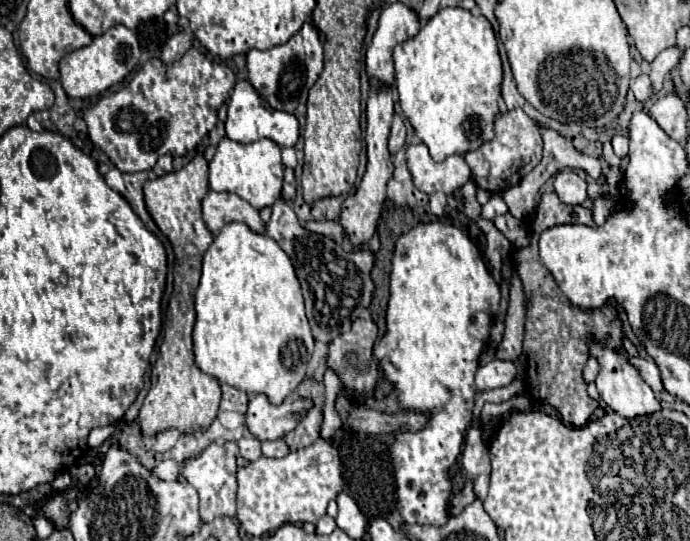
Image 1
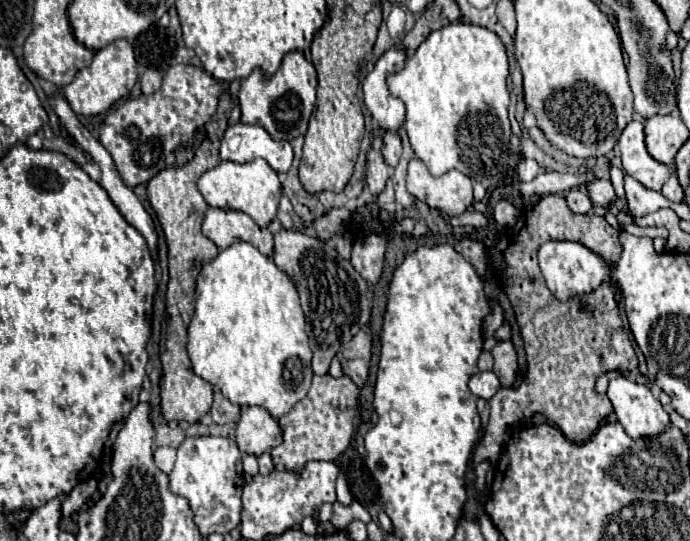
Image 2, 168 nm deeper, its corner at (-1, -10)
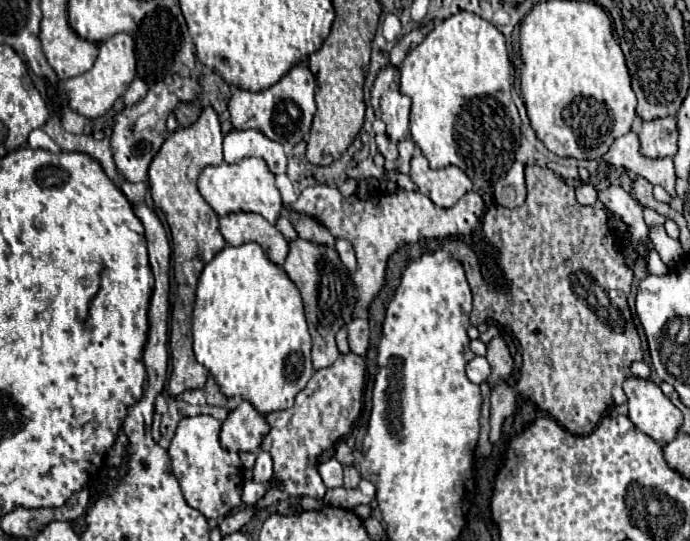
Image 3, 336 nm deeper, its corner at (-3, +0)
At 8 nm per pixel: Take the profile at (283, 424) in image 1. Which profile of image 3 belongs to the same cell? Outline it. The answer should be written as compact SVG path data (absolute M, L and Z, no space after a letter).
M241 402L235 410L229 412L227 420L221 424L219 440L225 450L231 452L255 452L263 436L269 432L265 418L253 408L251 402Z

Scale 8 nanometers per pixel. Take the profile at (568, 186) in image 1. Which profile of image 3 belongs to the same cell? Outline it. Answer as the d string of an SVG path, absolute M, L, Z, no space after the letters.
M581 184L575 188L577 194L577 202L583 206L595 206L597 204L597 188L593 184Z

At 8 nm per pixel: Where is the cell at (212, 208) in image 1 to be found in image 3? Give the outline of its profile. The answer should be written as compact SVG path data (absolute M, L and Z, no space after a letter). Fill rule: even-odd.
M239 212L229 214L219 220L219 228L223 238L229 246L241 246L247 242L257 242L269 256L269 260L277 266L281 266L289 254L289 244L277 232L275 226L271 226L263 216L251 214L251 212ZM279 234L279 242L275 244L275 238Z

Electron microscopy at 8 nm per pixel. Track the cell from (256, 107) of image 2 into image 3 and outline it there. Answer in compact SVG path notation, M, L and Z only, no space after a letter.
M297 64L275 86L267 90L249 92L233 88L229 114L235 130L259 130L273 142L295 146L307 138L311 128L311 120L315 114L315 78L305 64Z

